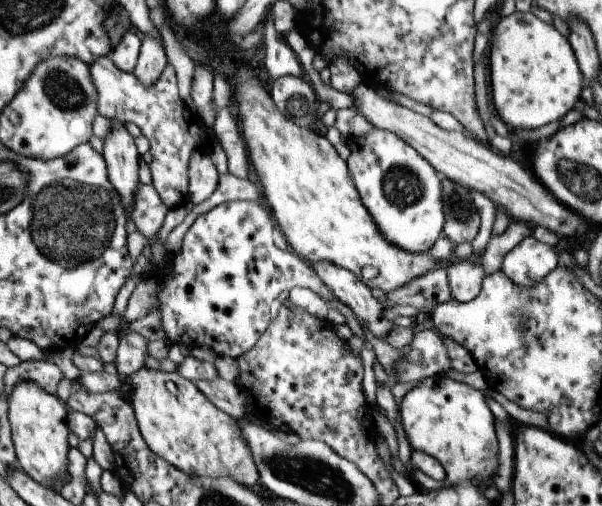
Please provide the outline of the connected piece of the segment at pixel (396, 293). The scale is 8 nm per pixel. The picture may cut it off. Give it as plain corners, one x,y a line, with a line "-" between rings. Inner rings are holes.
433,269
406,282
402,288
385,293
383,307
406,305
429,313
435,306
450,298
449,285
443,269

